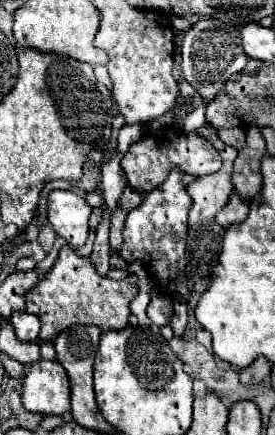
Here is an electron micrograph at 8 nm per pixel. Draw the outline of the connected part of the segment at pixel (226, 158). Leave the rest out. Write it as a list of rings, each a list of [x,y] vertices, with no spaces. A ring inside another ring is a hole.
[[[210,124],[198,130],[198,134],[208,138],[214,144],[214,148],[220,152],[222,168],[210,176],[202,176],[196,182],[188,184],[188,194],[194,200],[194,206],[190,210],[190,220],[188,220],[190,228],[200,228],[208,224],[226,206],[232,192],[232,184],[230,184],[232,162],[236,158],[236,148],[222,144],[222,140],[214,132],[214,128],[210,128]]]

